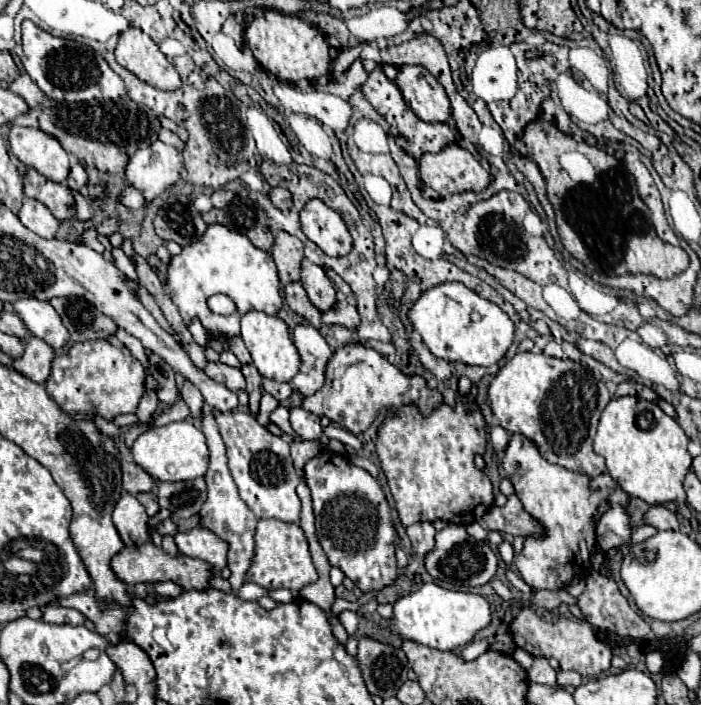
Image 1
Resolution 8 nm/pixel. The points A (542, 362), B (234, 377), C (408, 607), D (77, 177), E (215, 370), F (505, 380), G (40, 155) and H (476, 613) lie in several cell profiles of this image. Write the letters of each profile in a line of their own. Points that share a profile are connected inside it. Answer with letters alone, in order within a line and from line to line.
A F
B E
C H
D
G

